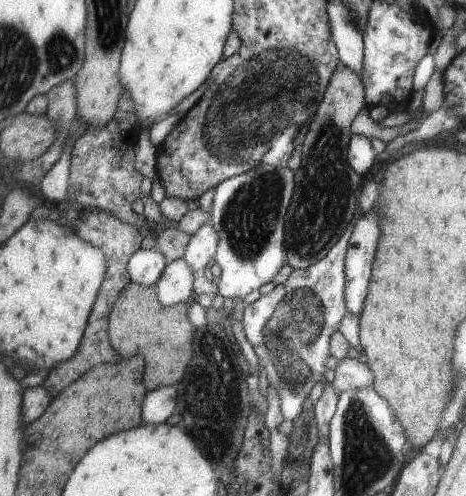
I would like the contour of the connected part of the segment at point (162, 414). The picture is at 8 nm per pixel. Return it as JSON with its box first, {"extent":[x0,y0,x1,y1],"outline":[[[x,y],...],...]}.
{"extent":[142,386,175,424],"outline":[[[159,386],[148,391],[142,405],[143,424],[164,422],[175,409],[175,387]]]}

